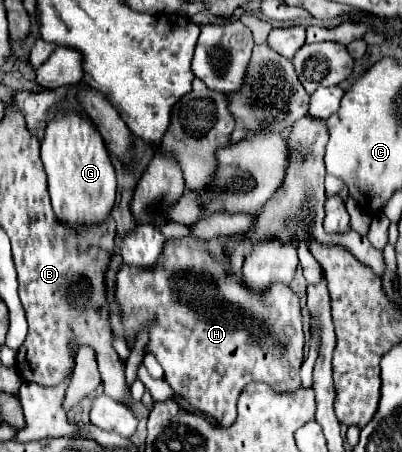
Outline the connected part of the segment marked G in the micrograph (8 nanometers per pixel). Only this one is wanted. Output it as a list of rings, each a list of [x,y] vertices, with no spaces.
[[[59,114],[45,126],[41,140],[41,160],[45,166],[53,212],[69,226],[101,224],[109,218],[117,194],[117,176],[97,128],[79,114]]]

